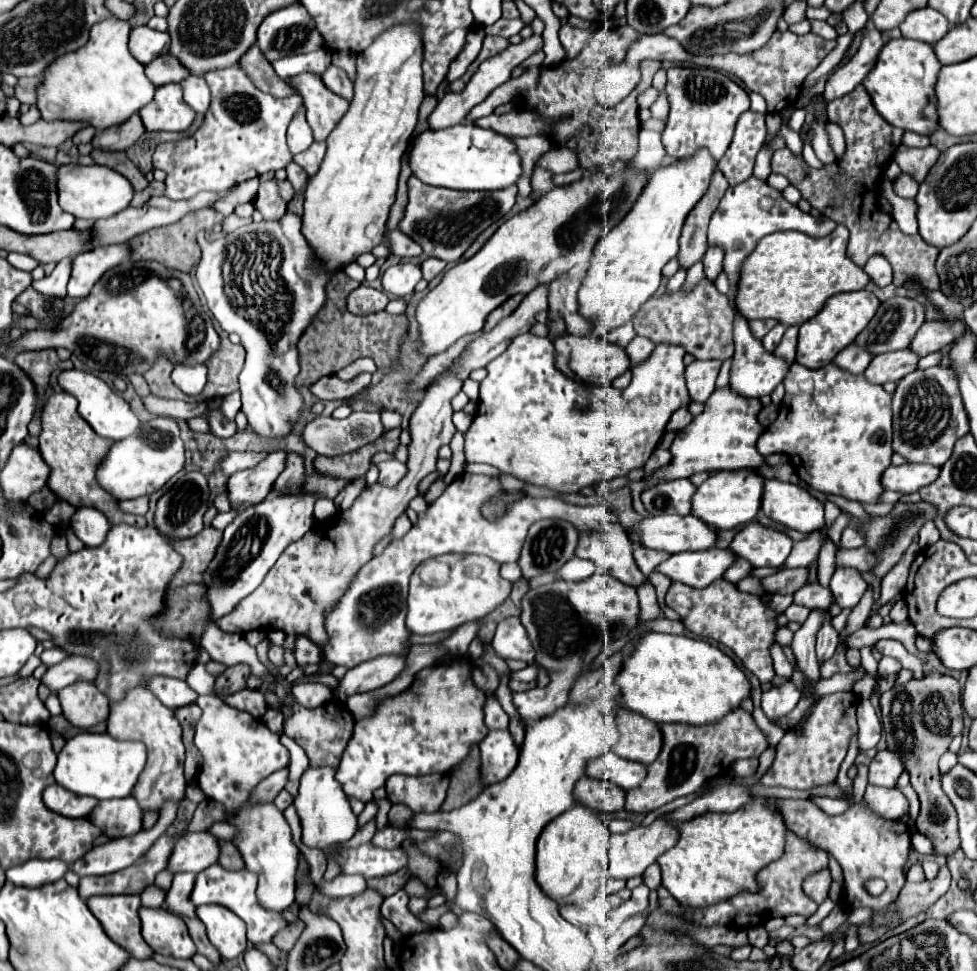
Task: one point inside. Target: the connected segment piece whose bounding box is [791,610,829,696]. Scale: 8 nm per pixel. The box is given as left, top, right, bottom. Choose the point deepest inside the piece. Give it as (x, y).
(803, 646)

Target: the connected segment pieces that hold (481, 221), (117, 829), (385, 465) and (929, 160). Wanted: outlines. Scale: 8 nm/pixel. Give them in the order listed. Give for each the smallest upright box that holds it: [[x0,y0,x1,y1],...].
[[399,178,517,262],[89,796,143,838],[379,460,407,486],[893,145,941,184]]

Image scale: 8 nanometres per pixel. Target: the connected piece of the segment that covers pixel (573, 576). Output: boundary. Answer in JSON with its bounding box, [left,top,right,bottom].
[559,558,595,580]

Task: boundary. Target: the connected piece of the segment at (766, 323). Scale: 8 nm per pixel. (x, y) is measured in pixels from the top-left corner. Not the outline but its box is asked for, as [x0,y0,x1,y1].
[749,320,777,340]

